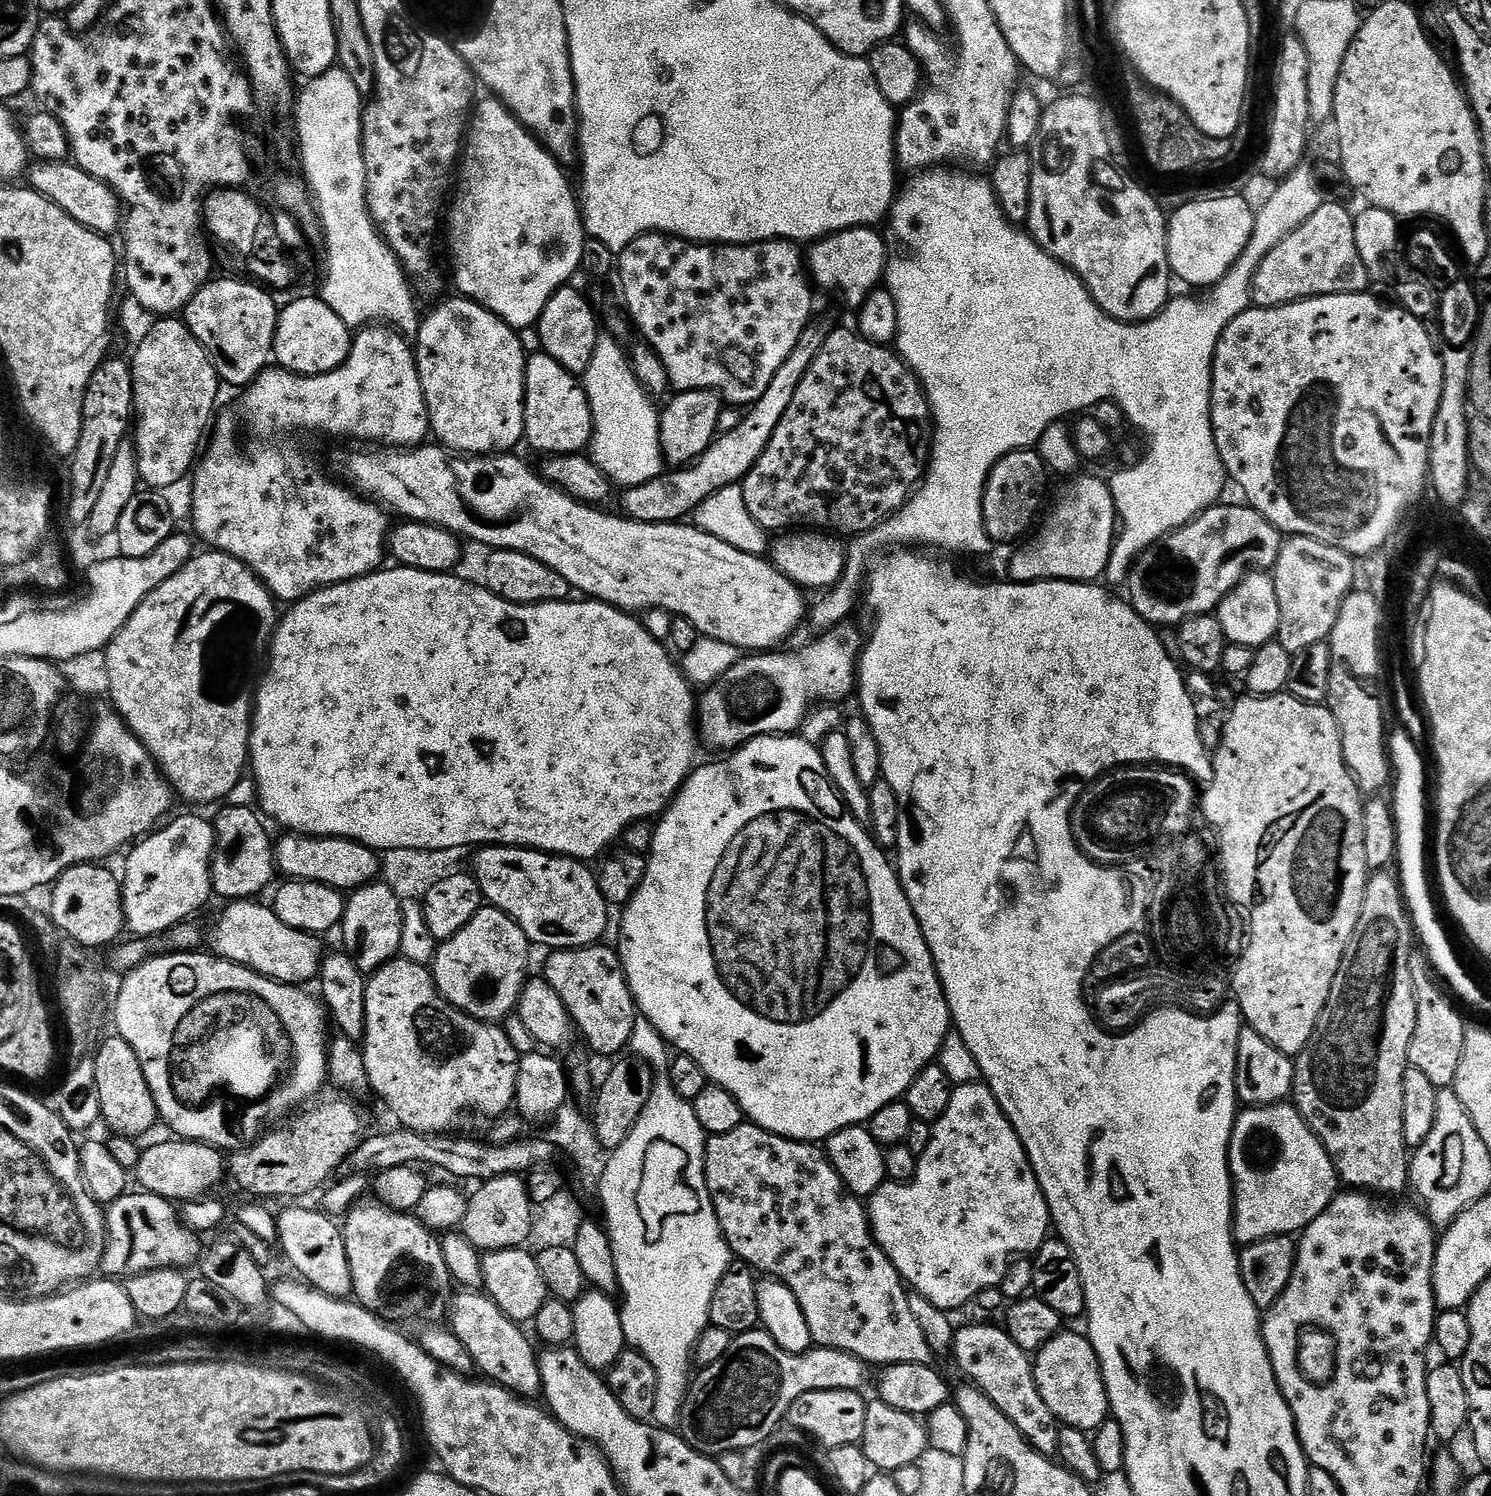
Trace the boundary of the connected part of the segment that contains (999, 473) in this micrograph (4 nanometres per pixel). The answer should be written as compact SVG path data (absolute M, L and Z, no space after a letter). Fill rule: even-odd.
M1017 450L1006 454L1001 460L997 460L992 468L992 473L988 476L988 484L984 488L984 529L989 541L1000 544L1008 544L1011 540L1019 541L1024 531L1028 527L1033 527L1032 519L1036 516L1036 511L1040 508L1040 499L1044 496L1044 475L1046 469L1039 451Z

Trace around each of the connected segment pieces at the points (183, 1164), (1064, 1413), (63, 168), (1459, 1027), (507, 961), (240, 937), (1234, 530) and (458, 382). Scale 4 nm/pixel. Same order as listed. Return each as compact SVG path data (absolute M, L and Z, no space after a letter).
M171 1138L165 1144L145 1147L140 1153L140 1161L134 1169L134 1180L141 1189L173 1202L192 1202L204 1198L223 1176L226 1176L226 1160L217 1149L199 1142L189 1142L183 1138Z
M1059 1331L1035 1353L1032 1374L1038 1384L1038 1390L1042 1394L1042 1402L1046 1402L1046 1406L1050 1406L1050 1410L1056 1415L1056 1419L1061 1425L1080 1428L1091 1434L1102 1426L1104 1420L1109 1419L1108 1391L1100 1369L1100 1359L1087 1335L1080 1333L1079 1336L1076 1332Z
M42 160L33 163L26 172L27 183L38 194L42 194L54 206L58 206L70 218L74 218L82 226L86 226L92 232L112 234L121 227L122 205L116 198L116 193L103 184L98 178L86 174L74 162L62 160Z
M1413 954L1410 958L1410 978L1416 995L1416 1025L1408 1047L1408 1062L1411 1068L1420 1071L1437 1090L1451 1088L1458 1074L1458 1062L1462 1058L1462 1042L1466 1023L1460 1012L1436 989L1430 973L1427 955Z
M481 906L474 914L474 918L470 918L470 922L462 926L458 934L454 934L454 938L443 941L435 949L430 971L436 982L436 989L459 1012L465 1012L476 1020L504 1022L508 1015L516 1012L516 1003L520 1000L521 989L524 988L528 948L530 949L530 942L526 934L505 912L499 912L497 908L491 906Z
M245 898L225 903L224 909L220 912L220 917L216 920L216 925L212 928L212 944L215 955L225 960L231 960L234 964L241 964L244 968L250 968L260 975L268 977L270 980L278 980L281 984L290 984L293 986L307 985L307 980L315 981L317 979L322 951L315 935L302 930L294 930L294 926L286 926L272 911L267 903L256 904L255 899Z
M1224 503L1205 508L1189 524L1175 528L1136 557L1126 581L1127 599L1149 624L1179 626L1191 616L1215 613L1249 572L1275 565L1281 532L1255 508Z
M455 298L456 300L444 300L428 317L423 317L420 330L414 339L414 355L416 357L416 369L422 382L424 401L428 407L428 423L431 435L437 436L443 447L456 454L504 454L516 443L524 440L524 366L526 363L526 351L524 344L519 340L517 329L511 328L504 320L499 320L490 310L467 298Z

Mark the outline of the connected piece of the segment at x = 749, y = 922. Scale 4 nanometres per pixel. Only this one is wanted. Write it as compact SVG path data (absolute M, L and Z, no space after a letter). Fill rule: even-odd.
M777 734L775 736L759 736L756 740L750 740L747 744L740 745L725 760L720 760L717 764L708 764L705 768L697 767L684 781L679 792L672 797L667 808L662 815L655 821L652 833L652 849L646 853L646 863L644 866L644 877L638 886L632 899L623 905L622 912L624 917L620 920L620 948L618 947L618 957L620 967L624 970L624 976L628 979L628 989L632 991L632 999L635 1000L639 1015L643 1019L649 1020L658 1030L660 1037L664 1039L665 1045L676 1047L675 1051L682 1056L694 1058L698 1066L708 1075L711 1083L718 1085L719 1088L726 1089L742 1106L745 1117L751 1123L757 1124L759 1128L765 1128L767 1132L773 1132L779 1136L784 1136L787 1140L803 1140L805 1142L824 1142L835 1132L841 1132L844 1128L863 1125L882 1106L891 1104L894 1100L899 1100L908 1091L910 1082L927 1064L933 1063L940 1055L942 1042L947 1038L950 1031L950 1013L948 1010L948 1000L944 996L944 987L940 981L940 975L936 973L936 963L928 949L928 943L924 940L924 931L920 929L918 918L912 909L912 903L908 901L908 895L904 893L903 886L900 885L900 877L893 861L886 857L885 849L876 843L870 835L869 829L860 824L853 816L848 813L844 806L844 801L840 799L839 792L832 787L832 781L828 779L828 771L824 765L824 759L820 756L819 747L811 739L803 738L799 740L796 734ZM891 1028L924 1028L920 1036L911 1040L908 1036L899 1036L898 1033L888 1033Z

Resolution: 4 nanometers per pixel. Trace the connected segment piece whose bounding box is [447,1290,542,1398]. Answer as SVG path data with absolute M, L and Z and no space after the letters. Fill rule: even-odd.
M460 1290L451 1297L448 1308L450 1330L470 1350L472 1363L481 1368L489 1381L515 1392L517 1396L536 1398L541 1395L540 1361L537 1349L532 1349L521 1325L493 1302L492 1297L480 1290Z

